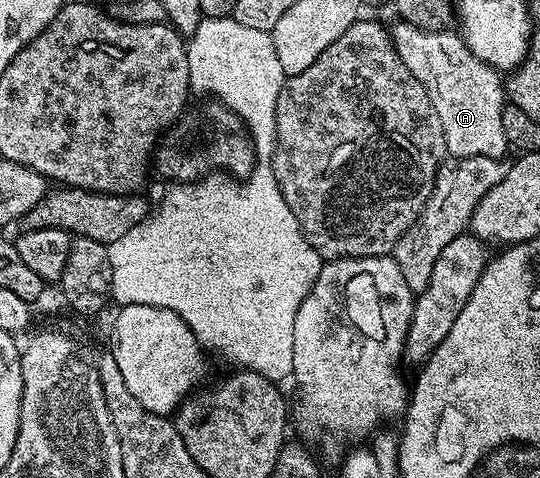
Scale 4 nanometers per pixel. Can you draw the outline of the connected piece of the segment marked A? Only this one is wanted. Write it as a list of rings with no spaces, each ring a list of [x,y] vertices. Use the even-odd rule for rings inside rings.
[[[400,19],[394,22],[389,37],[399,59],[407,63],[407,71],[423,83],[435,107],[435,115],[439,115],[439,123],[443,123],[446,154],[450,158],[475,155],[504,158],[511,146],[503,131],[507,89],[502,74],[478,59],[465,46],[460,32],[449,29],[423,31],[423,27],[415,27]]]

